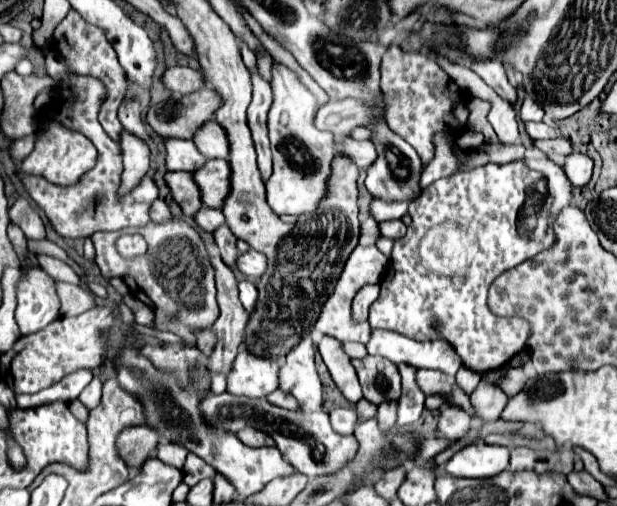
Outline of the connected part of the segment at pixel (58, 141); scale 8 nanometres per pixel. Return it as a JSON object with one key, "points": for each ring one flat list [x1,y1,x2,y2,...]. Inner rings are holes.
{"points":[[49,120,43,128,37,130,35,148,23,161,21,170,33,176,41,176,57,186,75,186,83,174,95,168,95,164,97,164,97,152,87,136]]}

